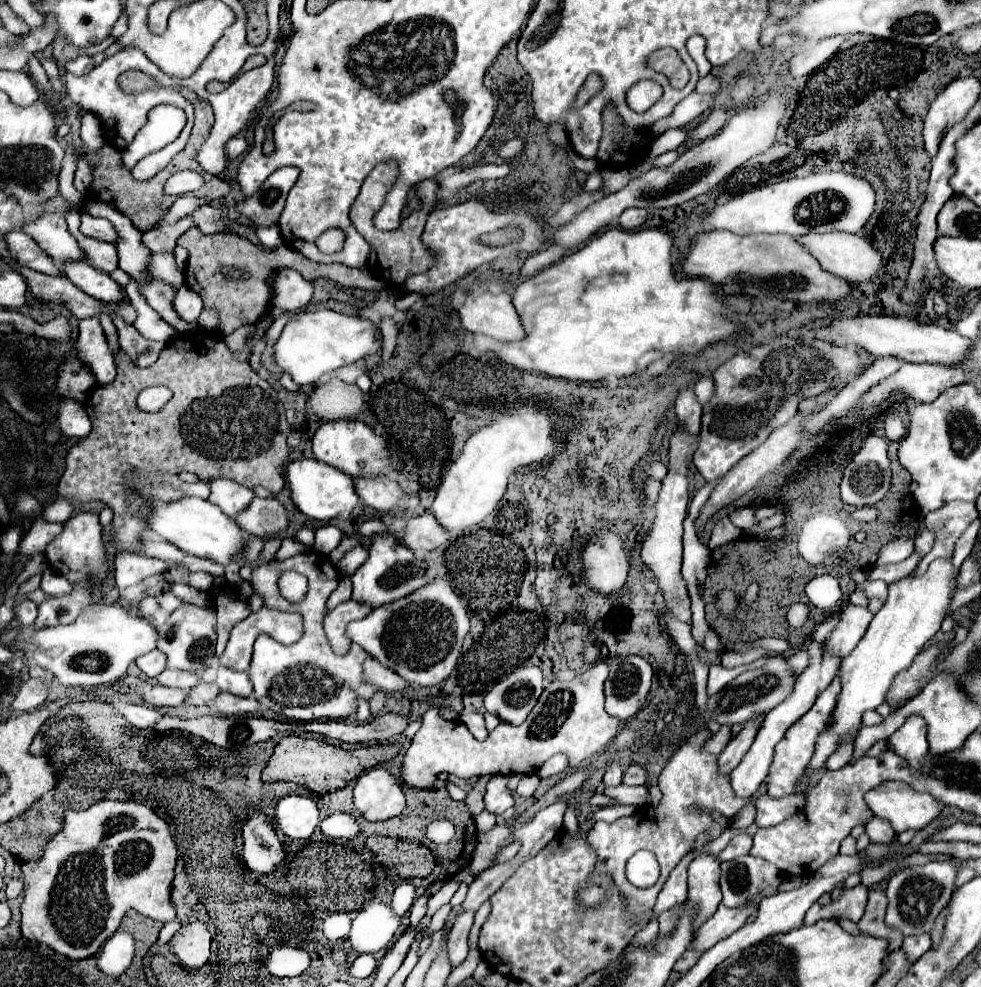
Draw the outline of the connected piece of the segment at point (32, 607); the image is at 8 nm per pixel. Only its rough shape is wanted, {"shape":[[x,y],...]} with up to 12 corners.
{"shape":[[30,600],[16,604],[18,624],[32,626],[36,604]]}

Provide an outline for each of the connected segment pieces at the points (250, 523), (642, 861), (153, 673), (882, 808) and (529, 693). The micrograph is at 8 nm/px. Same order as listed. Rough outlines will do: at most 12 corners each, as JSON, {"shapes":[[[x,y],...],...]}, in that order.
{"shapes":[[[254,498],[234,522],[242,532],[270,538],[288,528],[274,498]],[[652,852],[628,860],[626,874],[634,886],[648,888],[660,868]],[[152,650],[136,660],[150,678],[166,668],[166,656]],[[882,782],[866,804],[896,834],[922,830],[942,806],[908,782]],[[516,668],[496,682],[484,706],[522,724],[542,694],[542,672]]]}

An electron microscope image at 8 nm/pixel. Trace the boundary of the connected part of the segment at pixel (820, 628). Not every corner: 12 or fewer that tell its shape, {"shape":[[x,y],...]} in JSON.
{"shape":[[838,615],[816,625],[811,640],[822,642],[832,632]]}

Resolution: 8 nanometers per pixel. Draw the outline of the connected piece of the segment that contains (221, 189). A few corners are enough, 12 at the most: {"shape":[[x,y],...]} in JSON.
{"shape":[[204,174],[206,198],[224,198],[230,186],[212,174]]}

